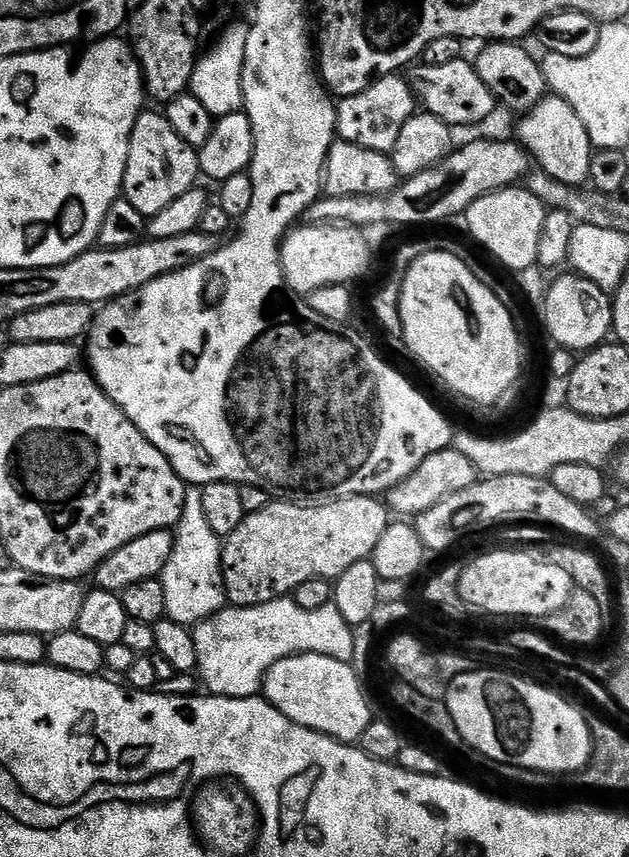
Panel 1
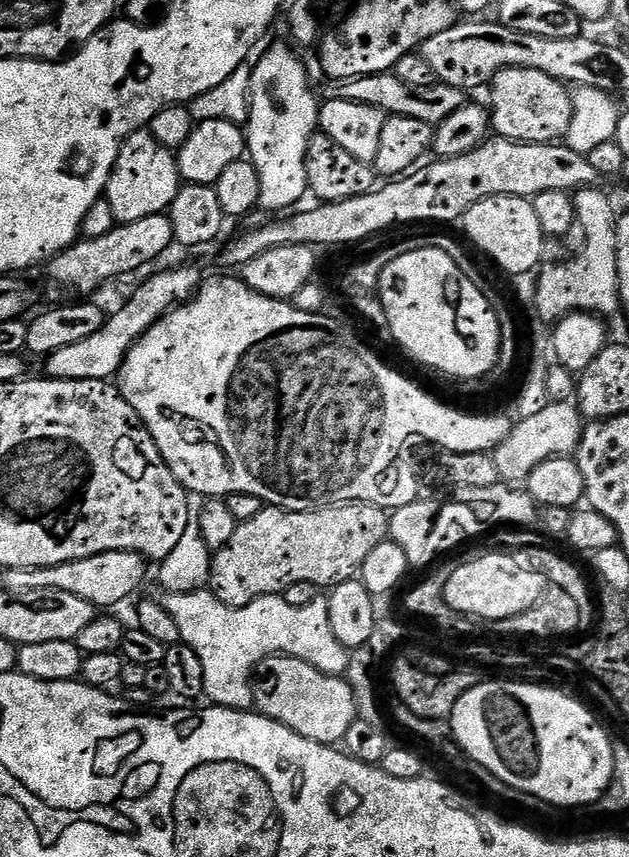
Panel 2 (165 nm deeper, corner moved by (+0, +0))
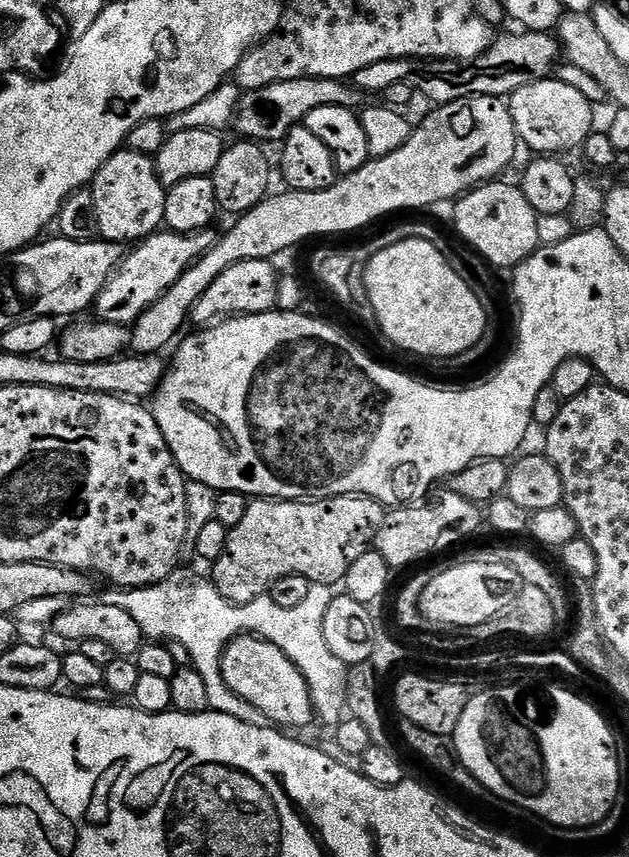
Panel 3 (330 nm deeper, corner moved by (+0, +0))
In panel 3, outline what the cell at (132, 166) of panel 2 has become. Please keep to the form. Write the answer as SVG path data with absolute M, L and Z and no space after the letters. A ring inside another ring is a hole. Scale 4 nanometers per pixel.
M131 150L115 152L100 167L90 187L94 194L94 210L98 214L99 239L127 245L128 240L148 239L164 224L166 189L158 178L153 157Z

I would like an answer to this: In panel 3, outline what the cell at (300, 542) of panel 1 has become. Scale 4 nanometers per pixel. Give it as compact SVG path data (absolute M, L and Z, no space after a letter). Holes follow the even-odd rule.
M335 496L325 500L266 500L251 501L242 522L228 530L226 550L211 565L210 579L231 604L249 604L265 595L278 578L298 574L313 584L336 586L344 575L373 547L378 530L386 515L385 505L370 496Z

